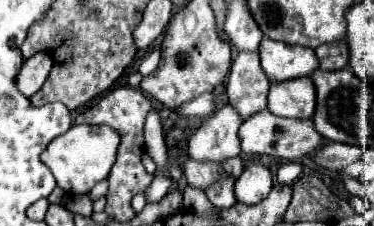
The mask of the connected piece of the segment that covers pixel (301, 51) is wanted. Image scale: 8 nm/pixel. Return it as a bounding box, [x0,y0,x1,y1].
[259,39,317,81]

